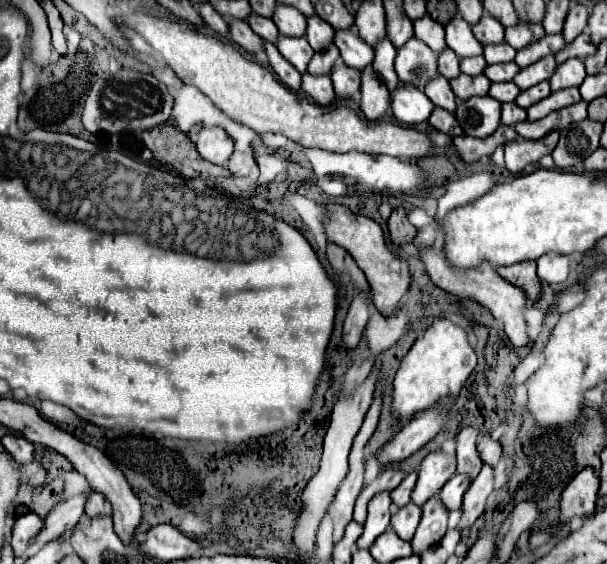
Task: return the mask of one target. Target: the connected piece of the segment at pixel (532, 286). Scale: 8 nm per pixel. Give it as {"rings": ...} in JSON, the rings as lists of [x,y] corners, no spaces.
{"rings":[[[524,261],[524,263],[516,263],[510,267],[500,267],[498,273],[510,281],[512,285],[520,287],[526,291],[526,295],[536,301],[538,293],[540,293],[540,279],[536,275],[536,261]]]}

